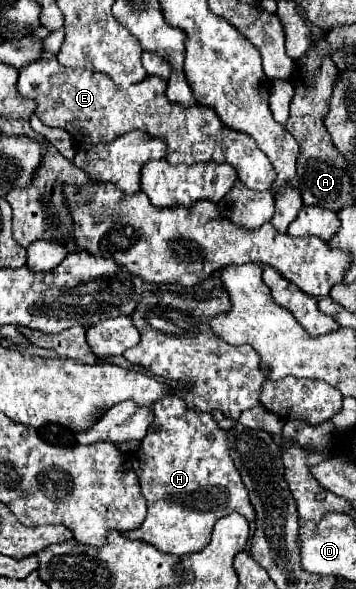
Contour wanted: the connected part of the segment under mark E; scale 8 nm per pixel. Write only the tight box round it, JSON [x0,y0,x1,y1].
[17,55,275,191]

